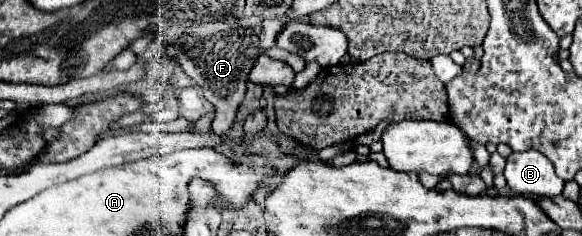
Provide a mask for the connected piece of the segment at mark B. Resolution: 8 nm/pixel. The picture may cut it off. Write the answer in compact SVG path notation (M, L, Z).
M536 149L510 153L504 177L514 193L528 197L556 197L564 187L550 159Z

